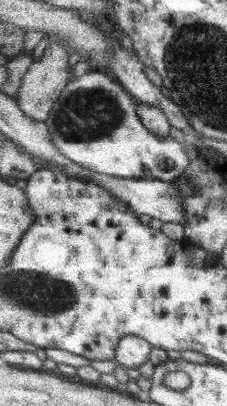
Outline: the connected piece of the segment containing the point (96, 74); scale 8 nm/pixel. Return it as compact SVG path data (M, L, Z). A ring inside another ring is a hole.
M95 67L87 75L72 78L47 123L62 155L92 171L128 179L154 178L174 182L192 165L184 147L195 145L201 153L208 149L201 140L196 143L188 140L187 145L182 145L174 137L157 137L144 125L136 97L113 74Z

